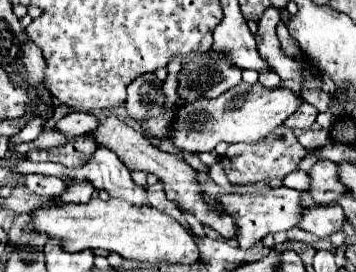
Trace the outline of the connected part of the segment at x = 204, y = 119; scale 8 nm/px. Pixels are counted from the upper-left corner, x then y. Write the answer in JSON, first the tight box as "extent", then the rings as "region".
{"extent":[172,80,300,154],"region":[[[242,80],[238,86],[220,94],[216,100],[198,100],[194,104],[180,106],[174,120],[172,144],[180,150],[200,154],[212,152],[218,142],[258,142],[276,126],[280,126],[292,112],[296,112],[300,104],[300,96],[288,88],[266,88],[260,82],[248,84]]]}

